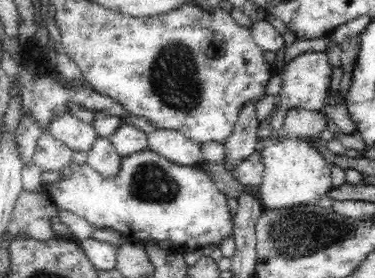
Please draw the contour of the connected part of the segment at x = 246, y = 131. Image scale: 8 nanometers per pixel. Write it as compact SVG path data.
M245 103L243 109L239 111L233 133L223 142L226 151L224 167L241 163L256 151L255 144L259 140L257 137L259 120L255 113L256 105L253 103Z

